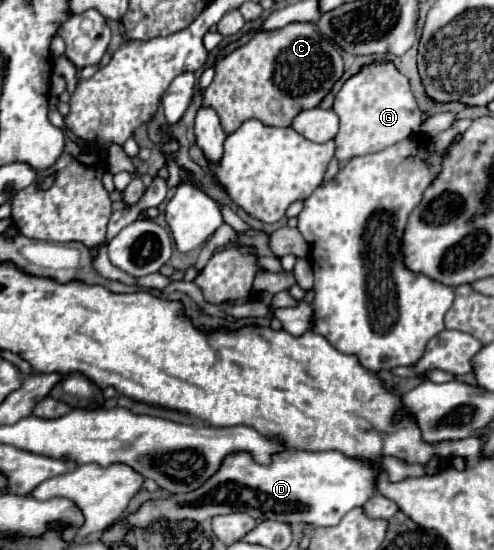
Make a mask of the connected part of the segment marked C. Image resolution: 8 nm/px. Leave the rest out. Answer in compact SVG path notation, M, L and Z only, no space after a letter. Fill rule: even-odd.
M288 23L282 29L260 31L244 45L230 51L214 65L214 79L204 91L204 107L212 107L220 117L226 135L234 133L244 121L258 119L270 127L292 127L294 117L304 109L314 109L330 93L334 83L344 75L342 57L338 49L320 35L314 23Z

